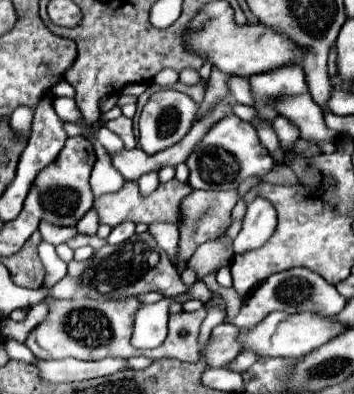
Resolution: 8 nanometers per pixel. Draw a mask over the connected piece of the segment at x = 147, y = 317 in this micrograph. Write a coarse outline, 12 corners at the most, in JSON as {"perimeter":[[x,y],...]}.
{"perimeter":[[187,296],[139,303],[133,319],[131,345],[159,347],[167,337],[169,301]]}

